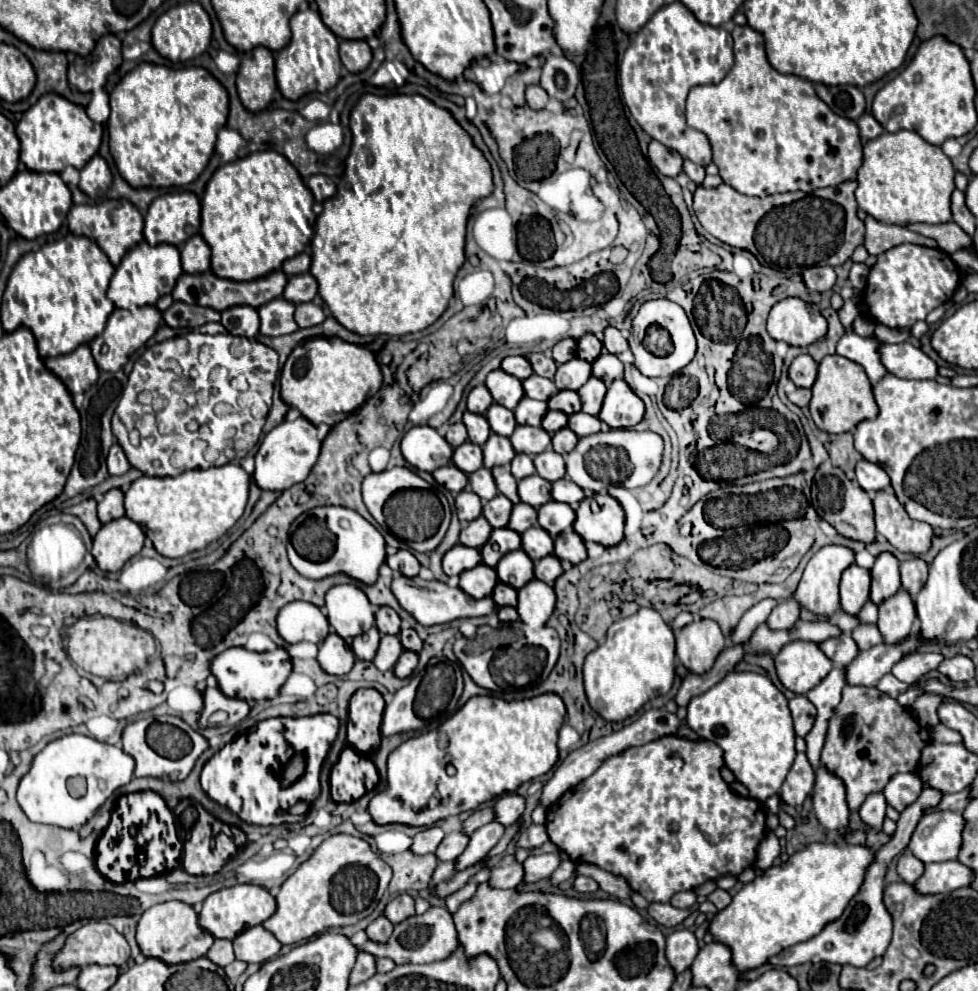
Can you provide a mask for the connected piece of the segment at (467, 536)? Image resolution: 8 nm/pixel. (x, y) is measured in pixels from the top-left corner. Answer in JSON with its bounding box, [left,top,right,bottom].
[459,515,493,549]

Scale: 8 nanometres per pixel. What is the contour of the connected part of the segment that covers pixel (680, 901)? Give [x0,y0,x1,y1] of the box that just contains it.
[671,891,697,909]

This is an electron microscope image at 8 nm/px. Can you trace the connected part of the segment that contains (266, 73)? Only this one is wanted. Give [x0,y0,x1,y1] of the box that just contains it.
[237,47,277,113]

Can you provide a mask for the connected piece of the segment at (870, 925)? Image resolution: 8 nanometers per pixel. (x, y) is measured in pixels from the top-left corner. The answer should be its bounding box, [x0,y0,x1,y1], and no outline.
[769,789,941,967]

